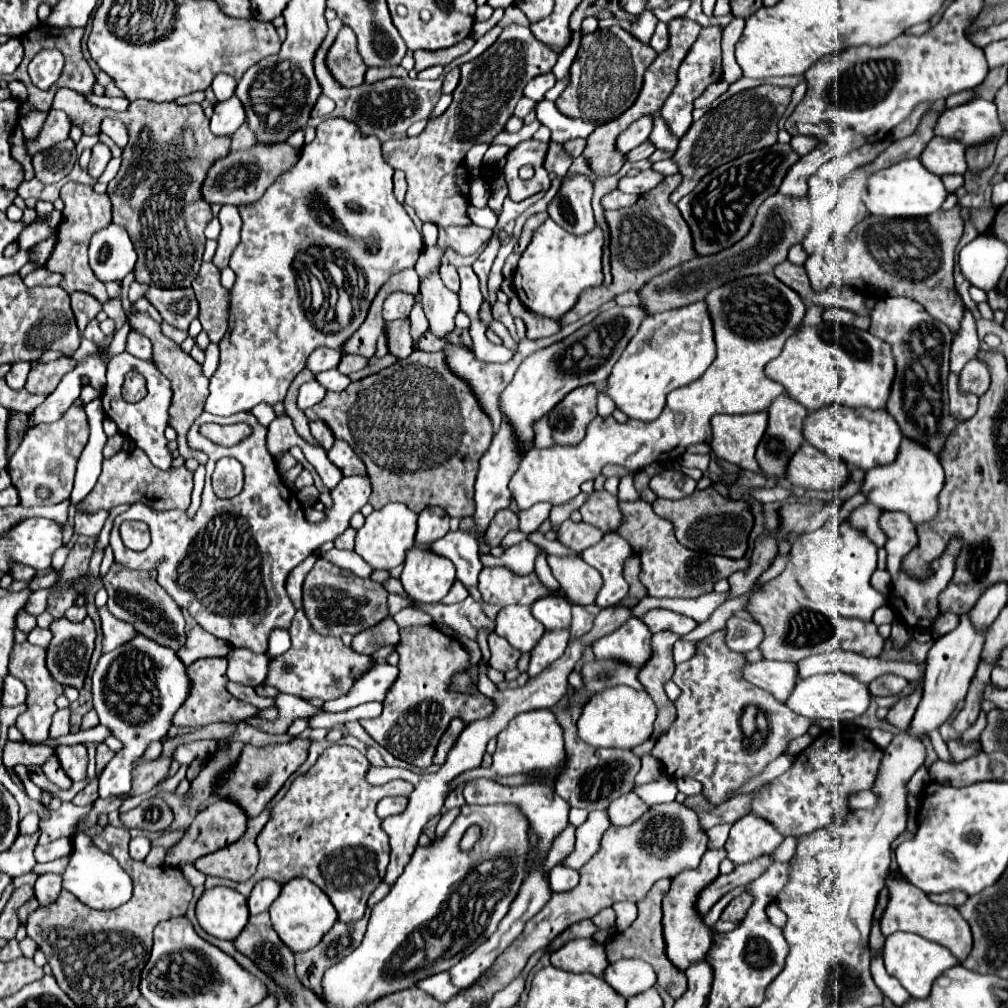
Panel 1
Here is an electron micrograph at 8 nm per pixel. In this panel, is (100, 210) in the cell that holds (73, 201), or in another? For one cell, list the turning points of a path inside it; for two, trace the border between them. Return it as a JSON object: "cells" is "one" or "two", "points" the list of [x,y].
{"cells":"one","points":[[91,200]]}

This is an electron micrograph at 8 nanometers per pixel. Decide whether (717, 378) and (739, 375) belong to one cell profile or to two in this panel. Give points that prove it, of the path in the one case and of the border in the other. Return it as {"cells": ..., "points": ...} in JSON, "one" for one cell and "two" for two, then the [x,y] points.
{"cells":"one","points":[[728,374]]}

